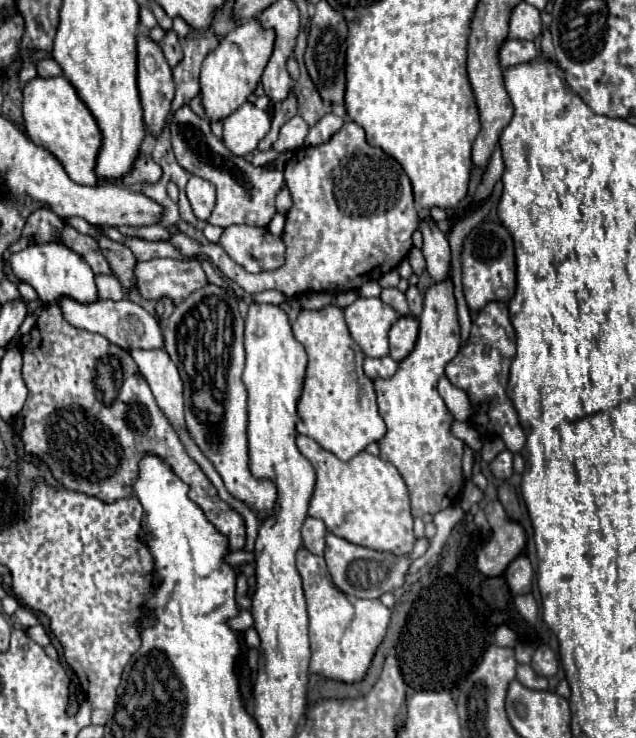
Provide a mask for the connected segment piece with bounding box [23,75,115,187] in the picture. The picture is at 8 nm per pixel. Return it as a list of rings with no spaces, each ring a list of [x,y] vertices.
[[[65,75],[51,77],[51,79],[35,77],[33,81],[25,85],[23,97],[25,97],[23,99],[23,121],[25,121],[27,137],[35,145],[47,149],[55,159],[59,159],[59,163],[63,165],[67,175],[75,179],[75,183],[87,183],[95,187],[101,183],[115,181],[115,179],[101,179],[95,175],[95,163],[97,163],[103,137],[101,137],[101,131],[99,131],[99,125],[93,113],[81,101],[75,87]]]

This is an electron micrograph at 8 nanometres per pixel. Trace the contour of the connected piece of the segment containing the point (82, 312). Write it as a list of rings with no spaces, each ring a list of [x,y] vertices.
[[[63,297],[59,301],[59,305],[63,309],[63,317],[71,325],[75,325],[79,329],[87,329],[91,333],[99,333],[99,335],[103,335],[105,339],[109,339],[111,343],[115,343],[123,349],[163,349],[165,347],[161,325],[155,319],[155,315],[147,313],[141,305],[137,305],[129,299],[123,299],[123,301],[103,301],[103,299],[99,299],[95,303],[81,305],[73,299]]]

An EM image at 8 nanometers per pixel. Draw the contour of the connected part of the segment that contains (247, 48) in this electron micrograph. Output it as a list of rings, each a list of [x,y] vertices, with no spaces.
[[[251,19],[237,25],[235,31],[231,31],[217,49],[207,55],[201,67],[201,103],[209,121],[223,121],[247,101],[271,57],[273,41],[273,31],[263,31],[257,19]]]

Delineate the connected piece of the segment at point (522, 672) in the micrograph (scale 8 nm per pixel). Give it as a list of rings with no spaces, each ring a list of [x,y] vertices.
[[[517,665],[517,681],[529,689],[547,689],[547,679],[537,675],[531,665]]]

